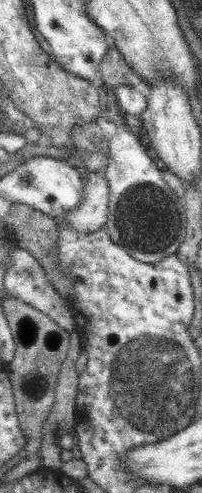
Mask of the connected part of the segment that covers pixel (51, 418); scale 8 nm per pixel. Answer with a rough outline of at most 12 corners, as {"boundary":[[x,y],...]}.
{"boundary":[[76,331],[42,430],[44,467],[61,469],[61,438],[77,425],[83,349]]}

